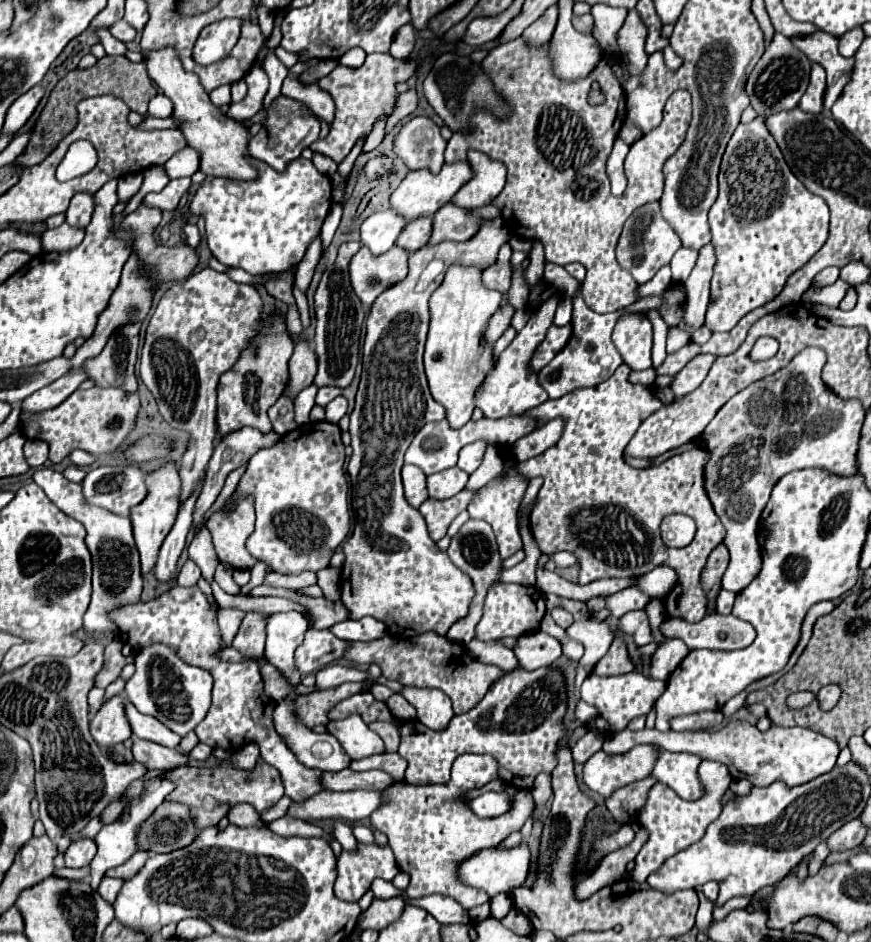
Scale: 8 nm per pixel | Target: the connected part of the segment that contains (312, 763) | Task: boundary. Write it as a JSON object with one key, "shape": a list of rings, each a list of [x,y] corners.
{"shape":[[[290,693],[274,709],[276,729],[286,739],[296,757],[312,769],[320,771],[340,771],[350,765],[350,757],[340,747],[338,739],[330,733],[314,733],[308,727],[300,725],[292,711],[292,699],[296,693]]]}

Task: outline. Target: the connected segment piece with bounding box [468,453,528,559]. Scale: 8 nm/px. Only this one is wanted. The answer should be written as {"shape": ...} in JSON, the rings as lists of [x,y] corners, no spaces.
{"shape":[[[500,453],[500,455],[502,455],[502,459],[506,459],[502,475],[498,475],[498,479],[492,479],[486,487],[482,487],[478,497],[474,497],[474,503],[468,505],[468,513],[470,513],[472,519],[482,519],[482,521],[490,523],[490,527],[492,527],[492,531],[496,535],[500,559],[508,559],[518,549],[522,549],[522,539],[520,539],[520,533],[518,533],[518,527],[516,527],[516,511],[518,511],[522,495],[524,495],[524,491],[528,487],[528,481],[522,479],[514,471],[514,461],[510,459],[510,453]]]}

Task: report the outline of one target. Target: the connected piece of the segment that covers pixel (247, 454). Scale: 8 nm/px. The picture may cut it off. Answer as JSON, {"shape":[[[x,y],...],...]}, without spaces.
{"shape":[[[242,427],[242,429],[236,429],[236,431],[232,431],[232,433],[228,433],[228,435],[224,435],[224,437],[218,439],[218,443],[216,443],[216,447],[214,447],[214,455],[212,455],[212,459],[210,459],[210,463],[208,463],[206,481],[204,481],[202,493],[200,493],[200,497],[198,497],[196,511],[194,511],[194,515],[196,515],[196,517],[194,517],[194,529],[196,529],[196,531],[198,531],[198,523],[202,521],[202,515],[212,507],[212,503],[214,503],[216,497],[220,495],[228,473],[234,471],[234,469],[238,469],[238,467],[242,467],[244,463],[248,463],[250,457],[252,457],[258,449],[262,449],[262,447],[274,447],[274,445],[278,443],[278,439],[280,439],[278,433],[274,433],[274,431],[262,433],[260,429],[254,429],[254,427]]]}

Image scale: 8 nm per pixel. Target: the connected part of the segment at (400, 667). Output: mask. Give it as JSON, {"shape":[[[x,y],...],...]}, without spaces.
{"shape":[[[434,631],[416,635],[412,639],[398,639],[386,635],[382,639],[366,643],[352,641],[344,653],[344,659],[354,665],[378,665],[386,679],[398,681],[402,685],[442,689],[450,697],[456,715],[466,713],[468,709],[478,705],[478,701],[482,701],[482,697],[488,693],[490,685],[504,677],[498,667],[486,665],[472,657],[462,643],[450,641],[448,637],[438,635]]]}

